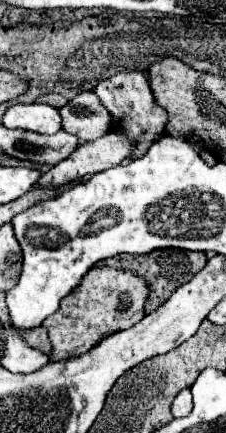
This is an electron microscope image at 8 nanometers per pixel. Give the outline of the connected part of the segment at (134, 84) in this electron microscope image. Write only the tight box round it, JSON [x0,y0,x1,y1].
[94,69,166,159]

